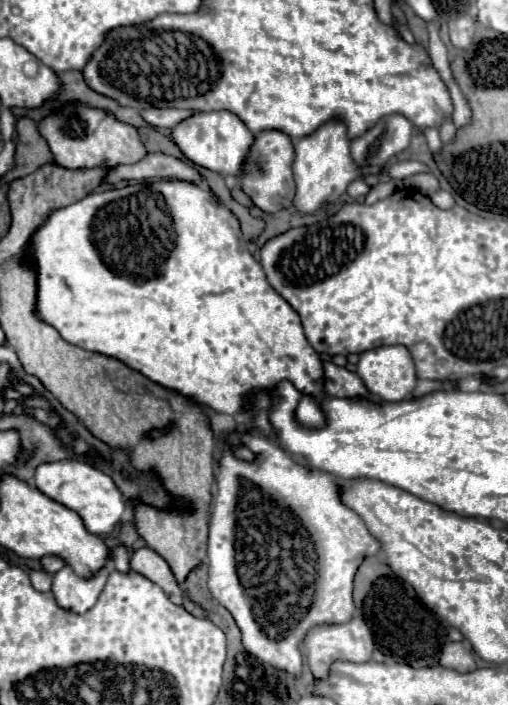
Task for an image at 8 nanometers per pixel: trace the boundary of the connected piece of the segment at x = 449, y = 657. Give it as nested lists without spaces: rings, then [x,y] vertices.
[[[451,641],[451,643],[443,645],[439,665],[447,667],[447,669],[455,669],[459,673],[469,673],[477,667],[471,651],[461,641]]]

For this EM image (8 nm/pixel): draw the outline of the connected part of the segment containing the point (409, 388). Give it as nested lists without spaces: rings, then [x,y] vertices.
[[[403,345],[365,351],[359,359],[357,375],[377,399],[389,403],[407,399],[417,385],[411,353]]]

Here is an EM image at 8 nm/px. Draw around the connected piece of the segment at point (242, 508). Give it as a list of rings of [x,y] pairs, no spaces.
[[[237,429],[227,433],[225,451],[217,459],[216,493],[213,495],[211,513],[209,513],[207,545],[209,589],[211,589],[213,597],[233,615],[237,627],[241,629],[243,647],[245,647],[247,653],[257,657],[259,661],[267,663],[269,667],[273,667],[277,671],[285,671],[285,673],[293,675],[295,679],[299,679],[301,671],[303,671],[303,635],[307,635],[307,631],[311,631],[311,627],[317,627],[319,623],[347,623],[347,619],[353,619],[353,613],[355,613],[355,607],[353,607],[353,577],[355,577],[355,571],[361,565],[365,555],[377,555],[379,553],[379,543],[367,531],[367,527],[363,525],[363,519],[339,501],[339,481],[333,475],[329,475],[325,471],[309,469],[309,467],[297,463],[291,455],[287,455],[285,451],[279,451],[279,447],[275,447],[275,443],[271,443],[269,439],[265,439],[261,435],[243,435],[243,443],[247,443],[247,447],[251,447],[251,451],[255,451],[255,459],[251,459],[251,463],[239,463],[239,459],[235,459],[235,455],[231,455],[231,443],[239,443],[239,431]]]

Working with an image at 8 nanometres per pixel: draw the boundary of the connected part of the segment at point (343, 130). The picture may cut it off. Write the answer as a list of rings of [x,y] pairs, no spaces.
[[[331,119],[311,135],[295,141],[297,157],[293,163],[293,175],[297,183],[297,195],[293,205],[299,211],[311,213],[325,203],[335,203],[341,193],[345,193],[347,185],[359,179],[359,171],[355,171],[355,163],[351,163],[349,145],[351,141],[347,139],[347,127],[343,127],[343,121],[339,119]]]

